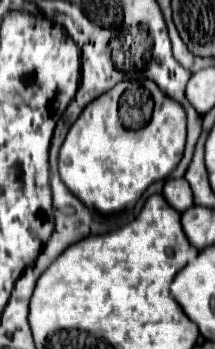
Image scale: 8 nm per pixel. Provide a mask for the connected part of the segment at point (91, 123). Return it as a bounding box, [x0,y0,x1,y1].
[59,84,185,214]

